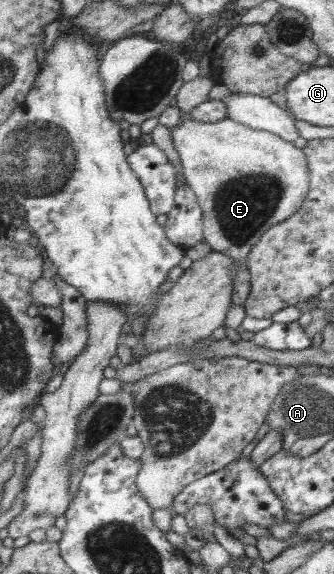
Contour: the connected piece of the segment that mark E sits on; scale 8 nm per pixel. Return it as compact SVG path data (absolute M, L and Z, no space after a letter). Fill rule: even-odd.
M184 116L181 119L181 122L179 122L177 126L174 126L171 131L171 135L172 140L174 141L176 152L178 152L181 160L183 177L185 178L187 185L190 186L190 188L195 192L198 204L203 212L203 240L211 246L211 250L221 252L222 254L229 256L233 262L235 262L235 269L233 272L233 277L231 278L231 280L233 280L233 293L231 297L234 305L240 305L244 309L243 304L248 298L251 289L249 281L250 275L247 267L247 256L249 255L250 249L254 246L254 244L256 244L256 242L258 242L258 239L271 226L282 222L282 220L286 220L286 218L290 218L290 216L292 216L292 214L294 214L294 212L296 212L296 210L302 206L302 203L304 202L304 199L309 191L309 168L306 155L302 152L302 149L298 148L294 143L286 142L270 131L250 128L250 126L240 124L238 121L230 118L219 120L215 123L208 123L200 122L199 120L190 119L189 117Z

